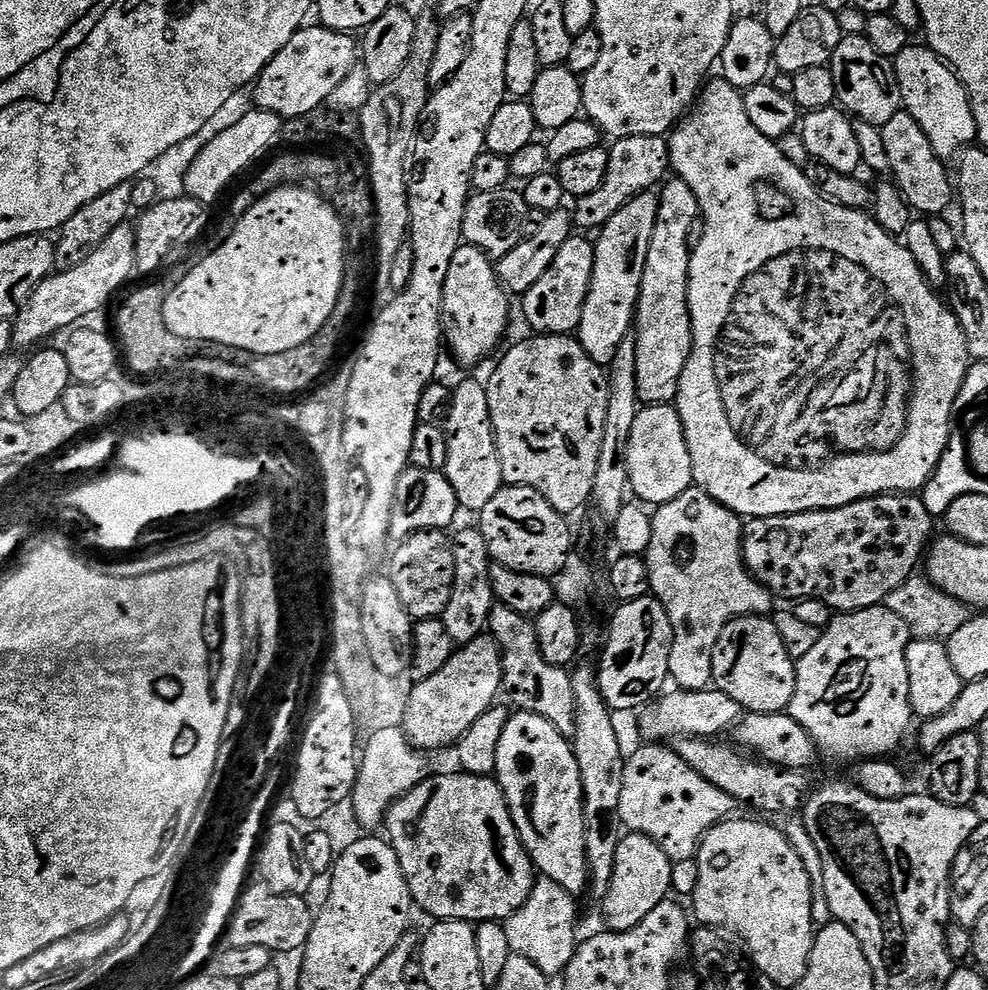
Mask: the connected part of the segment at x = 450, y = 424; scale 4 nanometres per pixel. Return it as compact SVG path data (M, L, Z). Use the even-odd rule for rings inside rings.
M464 380L452 388L452 405L448 419L444 421L446 434L446 466L443 473L448 477L450 486L454 486L454 494L458 498L461 509L469 508L472 514L479 514L505 487L502 474L502 462L496 449L496 435L490 418L490 402L488 389L476 380Z

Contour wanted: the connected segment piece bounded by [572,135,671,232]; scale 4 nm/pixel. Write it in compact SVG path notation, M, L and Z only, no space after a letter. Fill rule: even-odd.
M632 135L615 141L609 147L606 177L602 180L602 185L594 193L581 196L575 201L573 223L586 232L603 228L626 202L657 187L665 179L664 174L669 173L670 167L668 143L663 136Z

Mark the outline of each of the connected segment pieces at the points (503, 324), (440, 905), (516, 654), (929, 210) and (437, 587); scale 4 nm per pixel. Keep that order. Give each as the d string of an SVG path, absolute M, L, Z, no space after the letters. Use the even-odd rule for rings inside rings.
M462 246L454 254L450 274L444 283L442 336L446 348L464 368L480 364L500 344L508 328L509 293L505 292L496 276L493 261L482 250Z
M463 770L453 776L429 775L390 809L387 828L386 839L398 854L413 905L433 916L433 921L506 921L530 898L536 885L538 873L520 841L504 791L492 776L472 776Z
M495 603L490 610L487 631L500 648L500 687L503 695L508 695L507 703L513 709L546 718L546 722L550 722L554 730L558 730L566 738L572 738L575 734L575 702L570 672L567 667L559 668L542 658L535 623L529 617L510 610L510 606Z
M901 110L890 118L880 129L883 142L886 146L886 155L890 157L890 176L900 193L906 198L913 213L924 218L931 218L947 213L947 208L954 204L954 180L948 177L948 168L945 161L930 146L930 138L914 122L914 118L906 111Z
M443 531L416 532L395 545L396 553L392 556L390 579L402 606L408 611L413 621L435 620L443 617L450 602L454 586L454 550L452 541Z

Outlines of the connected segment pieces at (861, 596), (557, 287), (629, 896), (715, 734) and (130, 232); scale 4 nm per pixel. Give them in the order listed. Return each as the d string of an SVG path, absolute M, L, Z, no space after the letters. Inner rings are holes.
M885 492L882 496L867 496L858 502L850 502L841 508L827 508L817 512L799 512L789 516L758 516L749 519L744 524L744 564L749 572L755 576L757 582L764 585L772 593L773 597L785 596L788 602L814 598L826 602L826 606L836 614L861 612L867 608L883 605L888 596L894 594L894 590L898 590L898 586L902 586L902 582L906 582L914 575L919 569L916 568L919 564L921 567L926 556L926 549L934 536L932 524L934 524L934 518L926 510L923 499L919 495L905 494L903 492Z
M584 234L571 236L566 246L558 250L554 262L550 262L550 270L546 270L546 274L542 274L542 278L538 278L538 282L534 282L534 286L524 293L524 316L533 333L567 336L579 329L596 261L595 243L587 238Z
M637 832L621 835L618 855L614 858L614 878L608 892L602 897L607 931L625 932L638 926L638 922L642 922L642 918L646 918L654 906L669 899L672 892L672 865L673 861L668 859L658 842Z
M668 690L659 698L652 701L639 713L640 732L648 742L668 742L671 736L675 738L720 738L724 731L735 729L742 719L742 709L734 698L715 690L702 692L686 692L683 690Z
M125 222L122 226L118 226L118 230L114 230L114 234L110 234L110 238L106 238L106 242L102 242L102 246L98 246L98 250L94 250L94 254L90 254L90 258L86 258L86 262L82 262L82 266L74 266L65 272L56 270L52 275L47 276L41 284L35 288L28 299L19 305L18 311L14 317L12 326L12 343L17 349L28 348L35 349L37 346L43 345L51 336L67 333L73 326L79 325L83 316L92 316L95 312L100 312L108 304L108 299L127 282L136 272L136 229L131 223Z

